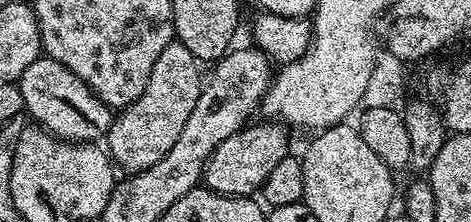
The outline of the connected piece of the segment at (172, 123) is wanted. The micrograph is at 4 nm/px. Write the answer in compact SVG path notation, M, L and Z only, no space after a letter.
M174 40L161 50L161 55L153 64L153 71L141 97L135 99L130 106L122 109L112 119L110 130L105 137L108 155L122 171L125 169L129 174L144 172L149 166L156 165L177 142L185 128L185 123L189 120L189 115L193 112L193 107L197 104L197 98L200 97L203 74L200 74L199 68L201 68L199 61L179 41Z

